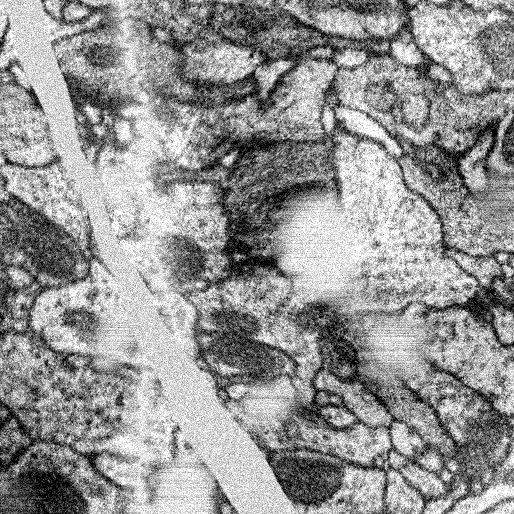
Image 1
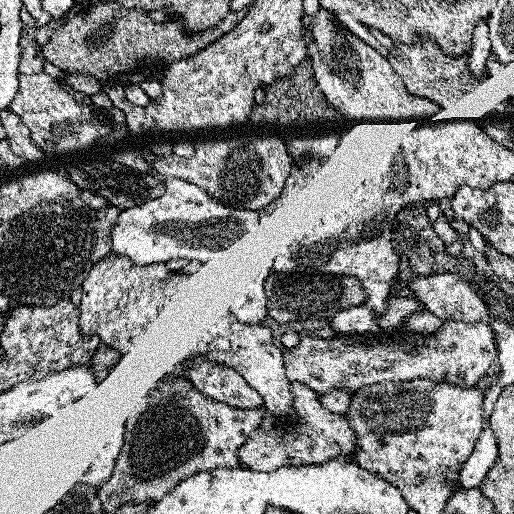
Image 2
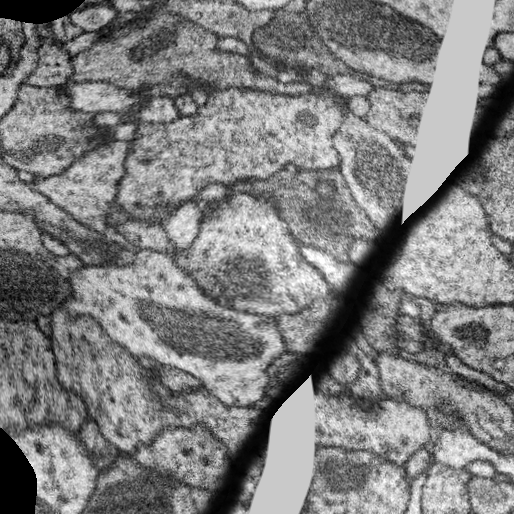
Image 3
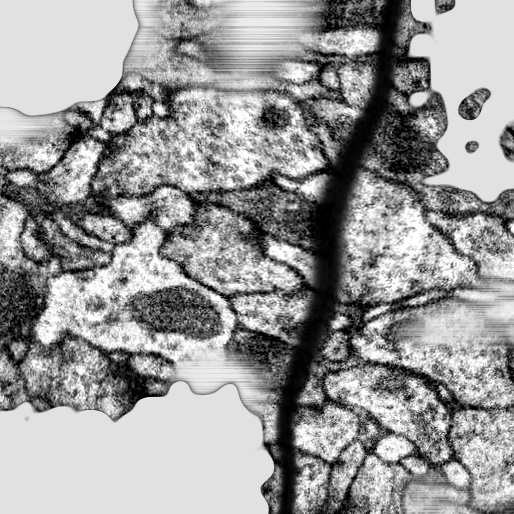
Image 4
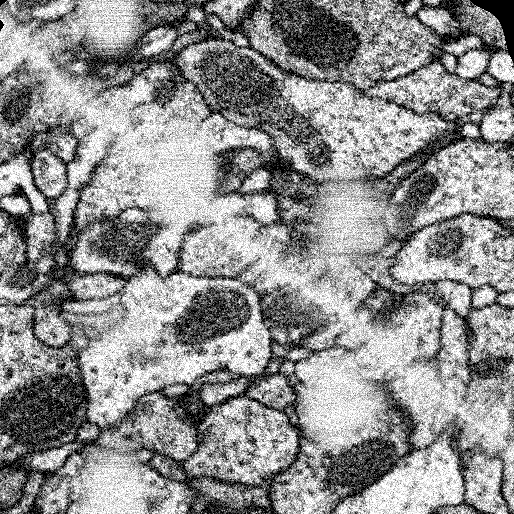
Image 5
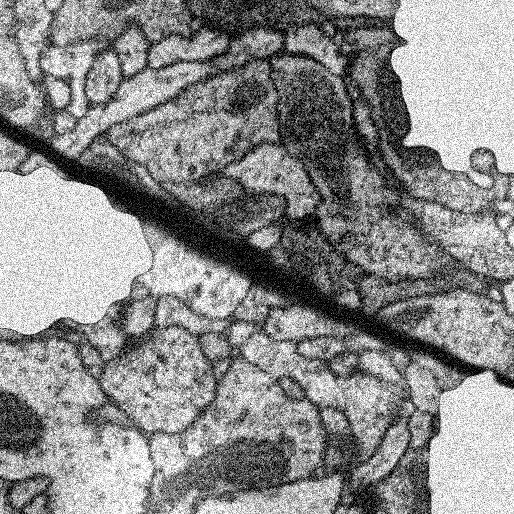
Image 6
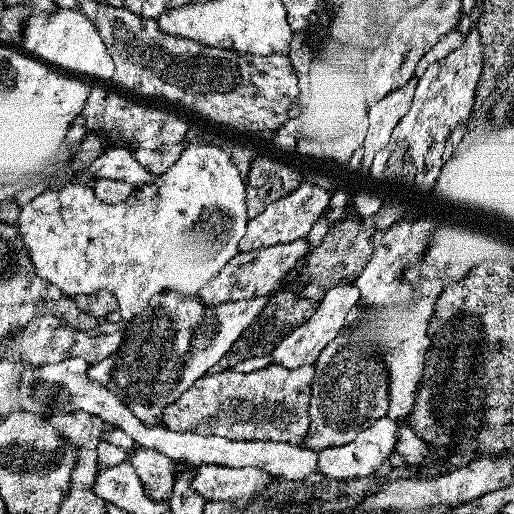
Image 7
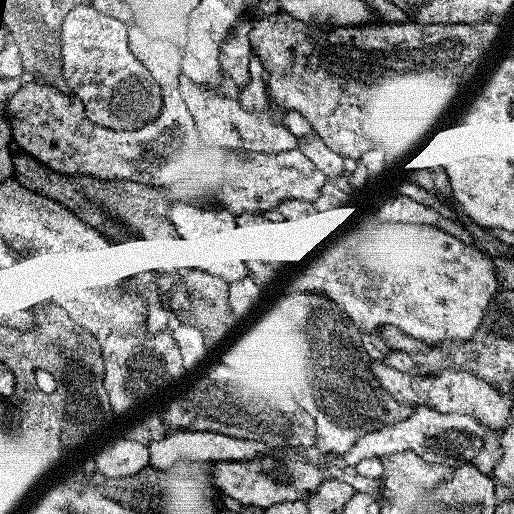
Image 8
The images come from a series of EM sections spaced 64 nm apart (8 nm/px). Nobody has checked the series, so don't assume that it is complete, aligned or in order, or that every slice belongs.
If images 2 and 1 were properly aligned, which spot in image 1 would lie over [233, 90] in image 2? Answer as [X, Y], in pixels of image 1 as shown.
[206, 149]

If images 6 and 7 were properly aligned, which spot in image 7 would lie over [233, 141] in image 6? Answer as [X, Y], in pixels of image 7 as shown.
[271, 387]

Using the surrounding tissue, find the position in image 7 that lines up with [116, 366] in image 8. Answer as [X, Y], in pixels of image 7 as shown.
[417, 326]

